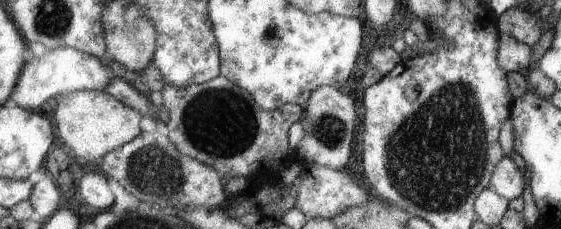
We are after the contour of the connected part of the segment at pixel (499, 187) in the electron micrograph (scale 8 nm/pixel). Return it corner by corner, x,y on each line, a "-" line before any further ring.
505,156
505,159
497,165
493,179
490,180
489,188
510,202
522,197
522,193
527,188
527,177
525,176
526,172
522,172
512,158

